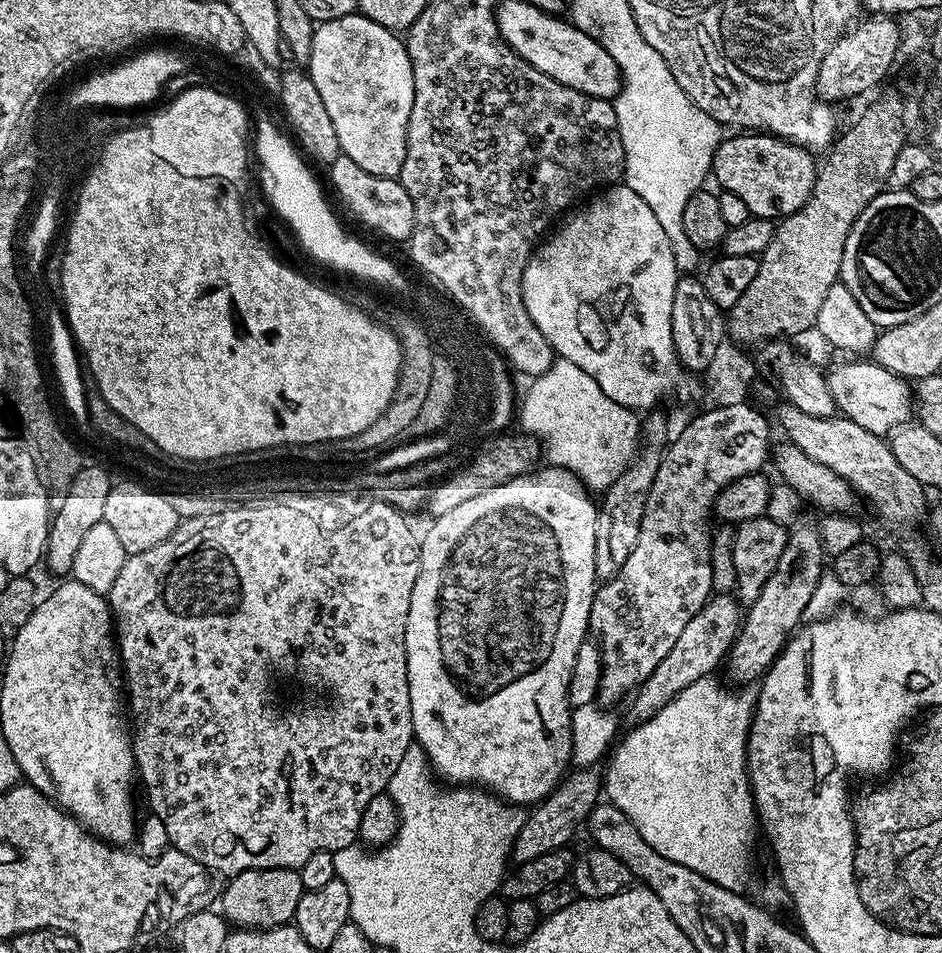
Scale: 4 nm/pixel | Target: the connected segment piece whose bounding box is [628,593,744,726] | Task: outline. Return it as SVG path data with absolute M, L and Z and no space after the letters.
M731 593L713 595L702 610L686 624L673 649L654 668L650 678L644 680L637 688L628 710L629 725L635 726L642 721L648 721L687 686L693 685L694 682L706 676L712 676L719 664L721 667L729 649L738 637L743 617L741 604Z

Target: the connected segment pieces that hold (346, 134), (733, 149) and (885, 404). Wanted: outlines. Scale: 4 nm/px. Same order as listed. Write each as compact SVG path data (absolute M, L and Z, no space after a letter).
M359 11L334 18L333 20L321 20L316 24L316 33L312 39L312 49L310 58L306 65L306 71L311 76L314 86L318 86L318 94L322 94L322 103L326 105L326 110L330 114L330 122L334 122L334 134L338 134L341 153L348 155L364 171L372 175L399 177L402 170L402 162L406 162L406 134L408 133L408 119L410 110L414 106L414 70L410 62L407 43L397 33L391 32L386 26L374 22L370 18L361 16Z
M732 134L724 138L713 154L711 175L723 191L738 194L749 213L775 221L794 214L810 198L816 182L818 160L802 144L793 144L775 134Z
M840 362L826 372L827 388L837 411L848 420L863 426L874 436L896 426L903 419L902 398L911 397L911 385L879 364L869 362Z

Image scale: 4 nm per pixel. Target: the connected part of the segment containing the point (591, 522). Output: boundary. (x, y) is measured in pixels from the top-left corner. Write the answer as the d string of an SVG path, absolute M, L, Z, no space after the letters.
M548 470L552 472L540 472L537 476L525 474L516 476L513 480L507 480L504 484L494 486L486 490L486 494L478 494L470 502L462 502L462 506L450 510L447 514L435 517L431 521L432 525L428 528L428 533L423 533L420 541L420 569L418 578L414 582L414 594L410 594L410 614L406 618L406 670L408 671L408 685L410 686L410 714L412 715L412 734L415 743L424 749L437 777L445 776L445 781L451 782L456 786L483 786L487 791L503 798L509 804L517 806L536 806L540 801L547 799L549 795L558 787L569 771L573 763L571 718L573 707L568 702L568 687L570 678L574 674L574 666L578 658L578 650L586 643L589 635L588 619L592 609L592 600L596 597L598 579L595 572L595 520L598 509L597 501L592 501L588 497L585 481L579 476L573 476L567 470Z

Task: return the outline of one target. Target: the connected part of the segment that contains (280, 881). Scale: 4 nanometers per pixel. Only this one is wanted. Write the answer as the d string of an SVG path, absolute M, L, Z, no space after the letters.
M263 868L246 870L231 877L223 885L222 895L218 901L224 919L229 925L240 930L281 928L283 924L295 921L298 902L302 895L300 875L301 873L294 868Z

